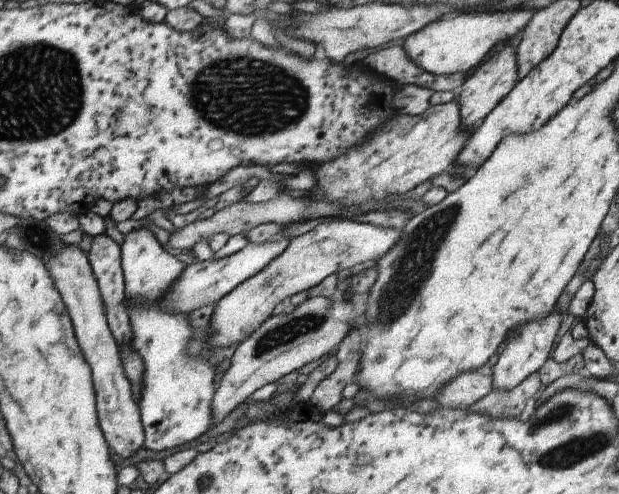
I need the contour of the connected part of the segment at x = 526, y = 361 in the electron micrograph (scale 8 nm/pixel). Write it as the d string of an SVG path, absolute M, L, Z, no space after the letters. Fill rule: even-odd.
M554 307L545 318L521 325L519 336L509 340L509 342L506 341L503 350L497 356L497 361L488 369L492 390L510 391L512 388L517 387L519 383L522 383L529 375L538 372L547 360L549 352L551 352L553 338L559 326L561 314L562 311Z

